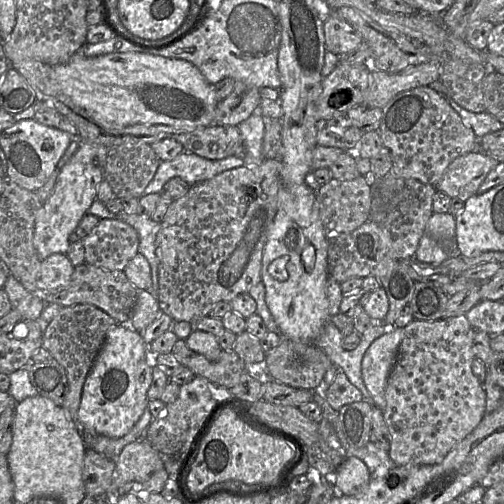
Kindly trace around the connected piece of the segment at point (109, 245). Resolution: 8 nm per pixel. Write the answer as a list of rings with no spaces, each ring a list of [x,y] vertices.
[[[100,219],[98,224],[83,238],[85,262],[105,270],[124,271],[127,263],[139,252],[139,236],[128,223],[119,219]]]

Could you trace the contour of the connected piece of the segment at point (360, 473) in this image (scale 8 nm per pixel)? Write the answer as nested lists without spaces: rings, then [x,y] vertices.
[[[348,456],[341,463],[328,481],[344,495],[355,495],[367,487],[371,474],[365,463],[355,457]]]

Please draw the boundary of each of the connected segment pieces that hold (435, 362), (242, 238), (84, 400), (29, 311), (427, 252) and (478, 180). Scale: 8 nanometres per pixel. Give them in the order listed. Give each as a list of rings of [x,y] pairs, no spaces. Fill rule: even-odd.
[[[466,315],[435,321],[414,319],[404,328],[395,364],[385,388],[384,420],[391,436],[390,458],[397,466],[435,465],[481,422],[486,414],[486,392],[472,371],[474,328]]]
[[[267,159],[256,167],[243,165],[190,186],[184,196],[171,202],[160,222],[155,252],[158,260],[159,307],[174,322],[191,322],[208,316],[217,302],[230,302],[237,295],[248,293],[261,281],[262,252],[277,211],[281,170],[280,159]]]
[[[116,324],[107,331],[83,386],[77,414],[82,429],[109,438],[121,438],[130,432],[148,405],[152,368],[146,361],[147,348],[141,334],[132,327]]]
[[[11,274],[8,275],[3,287],[7,293],[13,309],[22,316],[22,320],[38,320],[46,303],[37,295],[27,291]]]
[[[433,213],[414,257],[421,262],[439,264],[458,255],[455,231],[455,217],[451,213]]]
[[[480,149],[459,156],[446,168],[435,189],[465,202],[477,193],[478,188],[497,163],[498,161]]]

